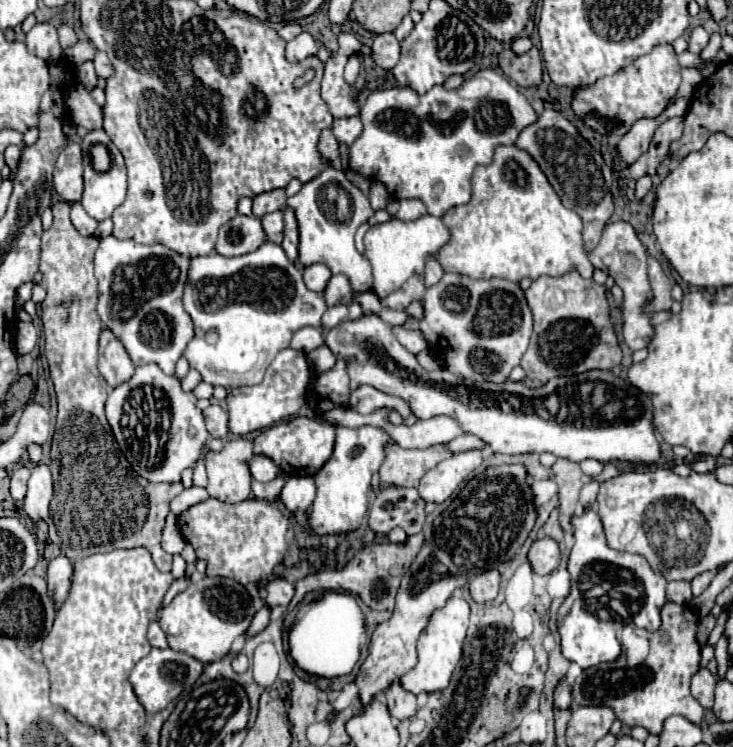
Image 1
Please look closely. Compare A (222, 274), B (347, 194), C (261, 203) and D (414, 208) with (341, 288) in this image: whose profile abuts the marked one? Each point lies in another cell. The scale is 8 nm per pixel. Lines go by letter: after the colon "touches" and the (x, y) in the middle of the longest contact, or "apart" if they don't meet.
A: touches (325, 301)
B: touches (347, 278)
C: apart
D: apart

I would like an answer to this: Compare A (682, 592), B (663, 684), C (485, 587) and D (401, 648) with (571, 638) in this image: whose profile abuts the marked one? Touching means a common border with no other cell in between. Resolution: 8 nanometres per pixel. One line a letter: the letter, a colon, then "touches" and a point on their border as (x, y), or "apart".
A: touches (665, 592)
B: touches (660, 619)
C: apart
D: apart

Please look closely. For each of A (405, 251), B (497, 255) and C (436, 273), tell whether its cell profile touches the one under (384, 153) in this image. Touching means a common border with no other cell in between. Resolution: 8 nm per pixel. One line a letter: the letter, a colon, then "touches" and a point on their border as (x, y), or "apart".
A: touches (434, 215)
B: touches (471, 177)
C: apart

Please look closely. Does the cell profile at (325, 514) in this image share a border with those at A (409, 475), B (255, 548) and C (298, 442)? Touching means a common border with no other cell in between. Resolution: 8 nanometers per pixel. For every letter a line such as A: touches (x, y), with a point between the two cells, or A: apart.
A: touches (384, 454)
B: apart
C: touches (331, 454)

